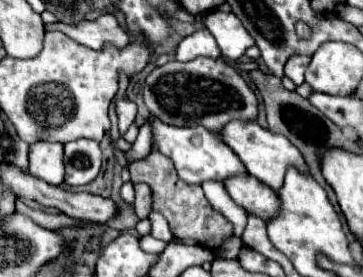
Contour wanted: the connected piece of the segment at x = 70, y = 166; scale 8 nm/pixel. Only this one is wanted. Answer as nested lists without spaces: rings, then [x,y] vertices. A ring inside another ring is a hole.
[[[74,140],[64,146],[66,150],[66,186],[82,186],[92,182],[102,166],[100,146],[96,140]]]

